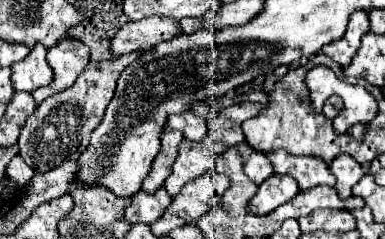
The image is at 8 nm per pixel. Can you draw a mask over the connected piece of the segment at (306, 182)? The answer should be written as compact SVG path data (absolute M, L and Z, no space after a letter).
M281 150L269 152L267 156L269 156L271 164L275 166L275 172L289 174L297 180L299 190L309 190L309 188L315 188L321 184L327 184L327 186L335 184L333 174L329 172L327 164L317 156L291 156Z

